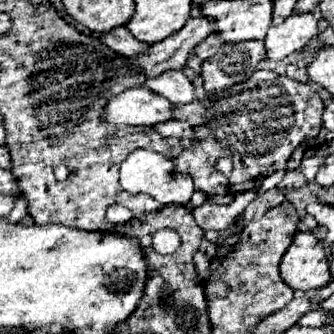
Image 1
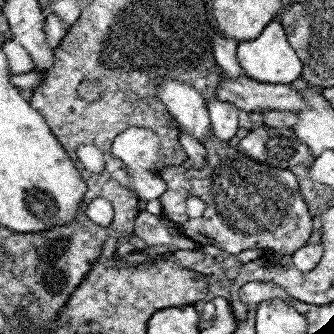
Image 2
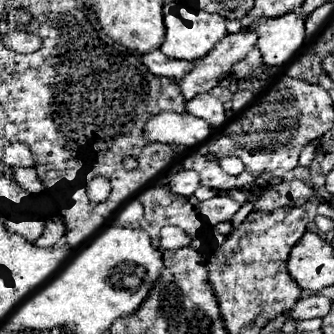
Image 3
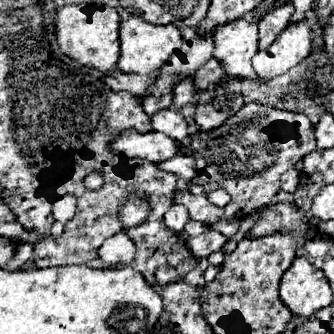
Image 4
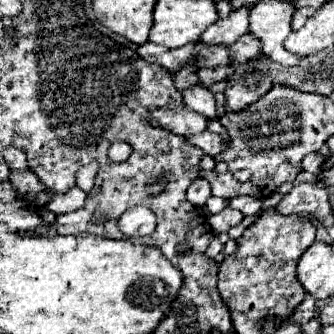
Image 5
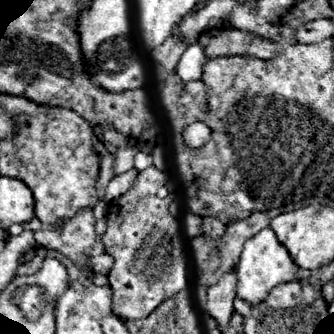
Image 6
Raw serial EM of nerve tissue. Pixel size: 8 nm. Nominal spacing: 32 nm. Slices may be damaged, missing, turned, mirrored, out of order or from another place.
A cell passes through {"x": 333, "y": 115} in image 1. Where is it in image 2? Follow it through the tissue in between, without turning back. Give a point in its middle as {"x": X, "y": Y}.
{"x": 306, "y": 259}

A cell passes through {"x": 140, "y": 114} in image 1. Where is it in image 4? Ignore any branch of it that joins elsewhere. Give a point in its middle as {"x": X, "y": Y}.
{"x": 155, "y": 147}

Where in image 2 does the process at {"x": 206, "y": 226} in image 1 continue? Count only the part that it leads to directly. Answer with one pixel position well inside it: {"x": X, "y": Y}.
{"x": 149, "y": 229}

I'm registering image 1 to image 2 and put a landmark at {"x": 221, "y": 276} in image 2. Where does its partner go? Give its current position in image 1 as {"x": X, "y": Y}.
{"x": 294, "y": 191}

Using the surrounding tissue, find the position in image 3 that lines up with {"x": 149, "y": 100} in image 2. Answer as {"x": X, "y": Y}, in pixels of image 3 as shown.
{"x": 144, "y": 152}

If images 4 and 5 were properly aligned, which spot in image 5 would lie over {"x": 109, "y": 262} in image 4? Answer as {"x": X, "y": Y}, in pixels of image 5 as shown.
{"x": 129, "y": 233}

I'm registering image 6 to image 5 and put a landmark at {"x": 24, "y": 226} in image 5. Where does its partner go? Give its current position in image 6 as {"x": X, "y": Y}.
{"x": 203, "y": 13}

